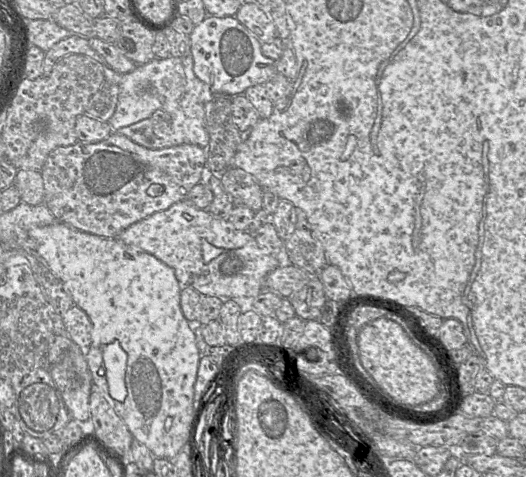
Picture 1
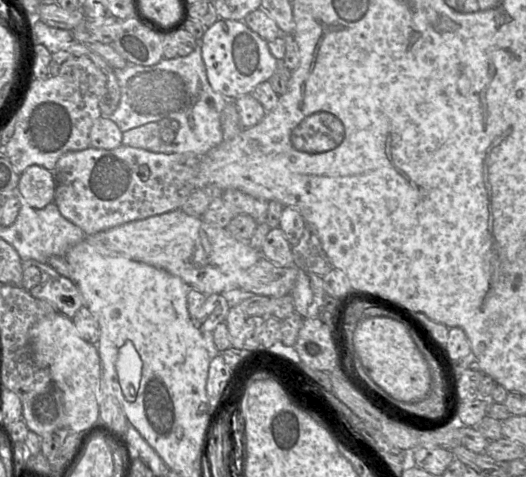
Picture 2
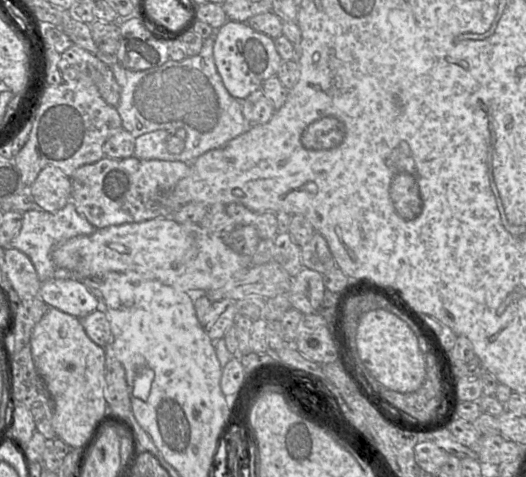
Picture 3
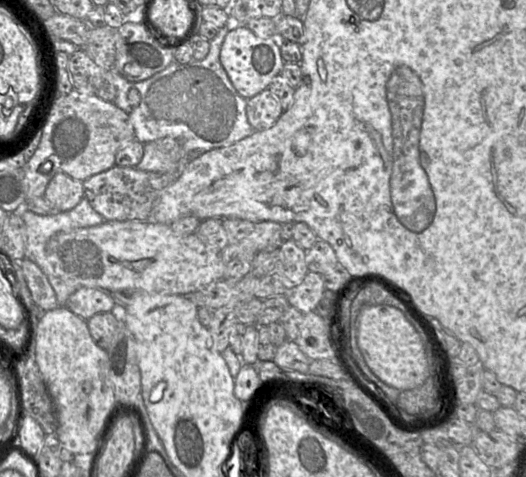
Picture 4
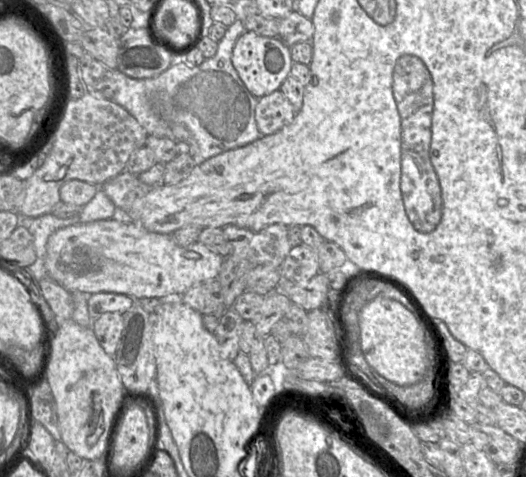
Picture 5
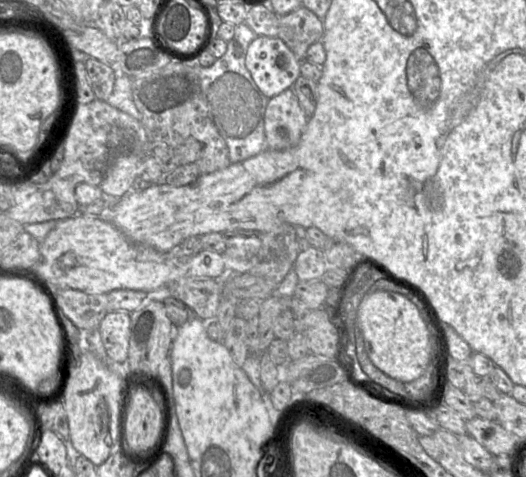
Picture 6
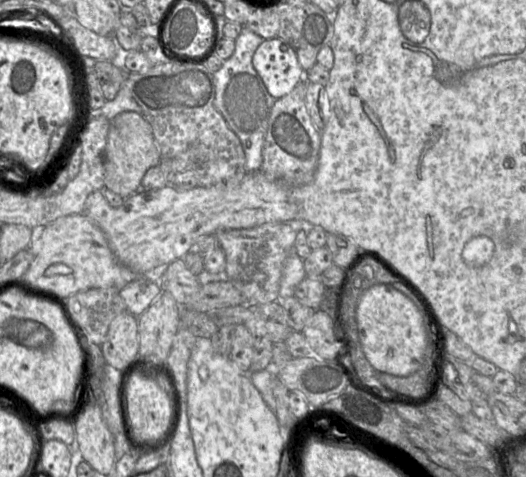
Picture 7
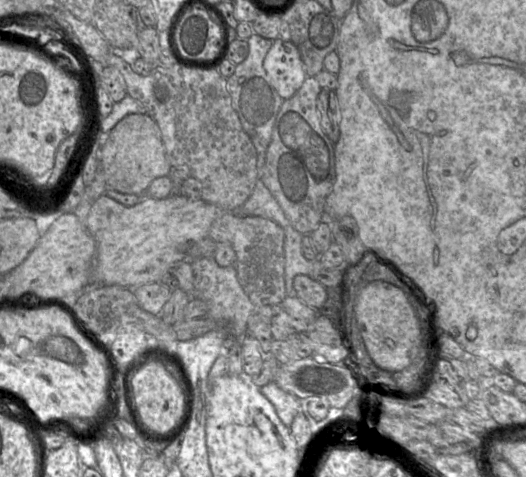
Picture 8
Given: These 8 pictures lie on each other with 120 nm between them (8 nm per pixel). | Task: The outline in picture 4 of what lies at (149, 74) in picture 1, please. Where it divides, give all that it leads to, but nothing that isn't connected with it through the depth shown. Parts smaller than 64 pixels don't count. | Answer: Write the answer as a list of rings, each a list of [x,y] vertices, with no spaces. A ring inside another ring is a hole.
[[[229,16],[225,26],[219,28],[216,36],[210,40],[209,52],[205,58],[192,60],[188,63],[173,61],[164,70],[146,80],[131,82],[125,79],[114,68],[114,65],[110,69],[116,87],[116,97],[113,103],[129,115],[134,127],[135,139],[144,144],[144,153],[137,165],[138,169],[168,174],[179,173],[179,162],[172,161],[169,152],[162,151],[155,142],[164,137],[174,138],[182,145],[185,151],[185,163],[187,163],[212,149],[230,146],[255,131],[247,119],[247,100],[236,91],[220,62],[220,50],[224,38],[230,30],[238,25],[241,24],[234,23]]]

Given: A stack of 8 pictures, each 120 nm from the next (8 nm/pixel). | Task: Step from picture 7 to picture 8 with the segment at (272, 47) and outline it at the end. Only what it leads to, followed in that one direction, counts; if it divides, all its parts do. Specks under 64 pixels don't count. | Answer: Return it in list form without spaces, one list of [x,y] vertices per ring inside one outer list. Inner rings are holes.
[[[280,37],[273,41],[263,65],[269,82],[283,99],[291,98],[308,77],[297,46]]]

